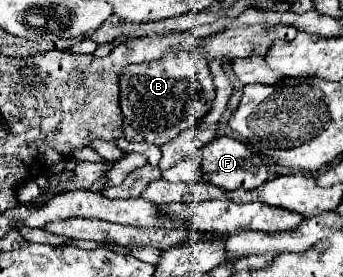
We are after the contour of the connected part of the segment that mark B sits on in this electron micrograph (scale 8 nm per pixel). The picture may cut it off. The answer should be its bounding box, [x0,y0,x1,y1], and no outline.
[119,50,215,146]

